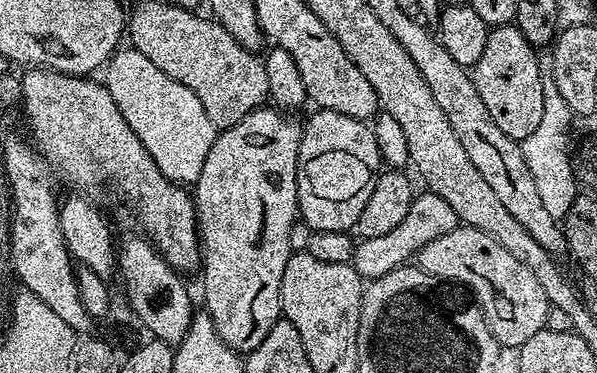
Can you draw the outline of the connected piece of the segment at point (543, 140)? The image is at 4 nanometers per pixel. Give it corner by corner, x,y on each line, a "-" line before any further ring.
551,79
546,80
543,119
539,122
539,127
535,127
535,132
519,142
523,159
531,170
531,179
535,179
535,188
539,191
543,208
558,219
564,219
568,215
571,203
575,203
579,196
579,182
571,160
571,145
569,149
569,128
573,121
575,122
575,115
571,107
567,107
563,95
559,95
559,87
555,87

